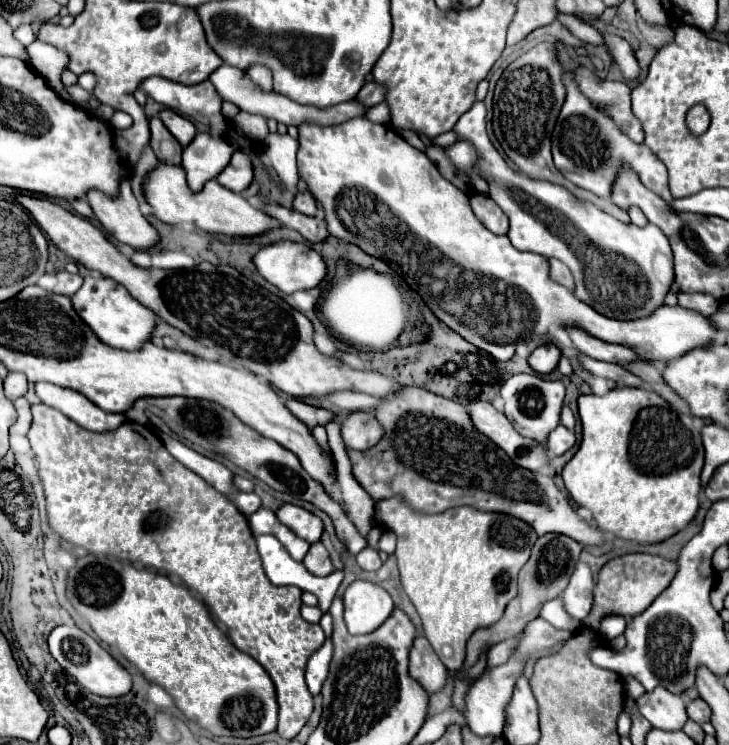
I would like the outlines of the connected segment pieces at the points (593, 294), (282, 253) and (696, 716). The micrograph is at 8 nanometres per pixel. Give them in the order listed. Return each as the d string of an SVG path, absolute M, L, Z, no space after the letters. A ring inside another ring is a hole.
M475 102L471 110L459 118L455 132L459 134L459 140L471 140L481 152L477 168L491 178L491 198L511 220L507 236L515 248L539 252L543 256L555 256L557 260L565 262L575 278L573 294L607 318L647 318L659 306L663 306L665 296L675 280L675 272L669 240L659 226L647 224L639 228L635 224L619 222L597 206L575 200L575 196L567 194L563 186L545 180L535 182L525 174L511 170L487 136L483 102ZM635 266L647 280L649 298L635 298Z
M281 240L281 242L275 242L271 246L261 248L255 254L253 262L255 262L259 274L267 282L271 282L279 290L283 290L285 294L293 294L297 290L315 288L325 278L325 274L327 274L327 264L323 262L319 252L315 252L313 248L309 248L303 242L291 242L291 240Z
M697 698L687 702L687 716L697 724L705 724L711 718L711 708L701 698Z

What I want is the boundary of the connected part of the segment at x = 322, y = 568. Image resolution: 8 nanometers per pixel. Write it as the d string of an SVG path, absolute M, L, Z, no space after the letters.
M315 542L313 546L311 546L311 552L305 556L305 560L303 560L303 564L305 564L305 568L309 570L309 572L321 572L321 576L325 576L325 574L331 574L331 572L335 572L335 566L333 566L333 562L331 562L331 558L329 558L329 552L325 550L325 546L321 544L321 542Z

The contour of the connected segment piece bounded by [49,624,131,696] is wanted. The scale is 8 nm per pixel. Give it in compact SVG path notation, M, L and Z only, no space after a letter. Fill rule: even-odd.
M57 626L49 636L51 656L77 678L81 686L95 692L97 696L123 696L131 690L131 674L89 634L85 634L79 626Z

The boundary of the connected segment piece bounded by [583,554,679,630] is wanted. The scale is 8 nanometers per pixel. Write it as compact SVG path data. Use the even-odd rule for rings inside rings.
M627 554L621 558L613 558L609 564L605 564L599 572L599 582L595 586L595 604L589 614L589 618L583 622L589 628L599 628L601 616L619 614L619 616L637 616L639 612L647 610L651 602L671 584L673 576L677 574L677 562L667 560L661 556L651 554Z

